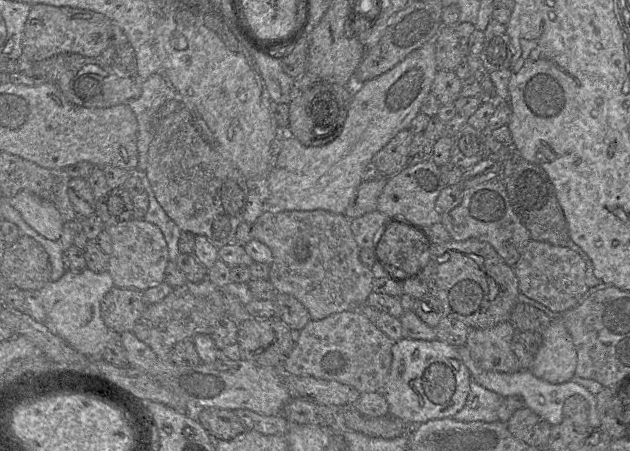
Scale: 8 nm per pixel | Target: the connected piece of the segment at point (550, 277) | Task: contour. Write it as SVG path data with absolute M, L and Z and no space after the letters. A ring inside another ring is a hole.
M530 240L520 260L513 267L519 292L553 312L563 313L577 306L588 294L586 263L566 246Z

